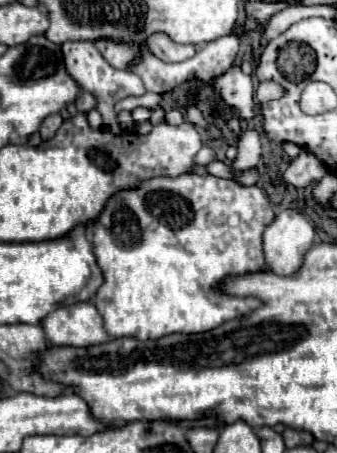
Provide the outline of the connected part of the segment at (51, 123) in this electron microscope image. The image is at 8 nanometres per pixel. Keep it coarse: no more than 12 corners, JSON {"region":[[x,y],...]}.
{"region":[[49,115],[41,127],[41,139],[49,141],[63,123],[63,117]]}

